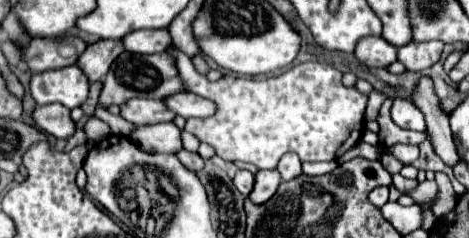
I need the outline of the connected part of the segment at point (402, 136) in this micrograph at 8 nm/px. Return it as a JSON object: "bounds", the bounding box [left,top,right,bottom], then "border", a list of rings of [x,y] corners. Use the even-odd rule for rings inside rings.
{"bounds":[378,99,426,147],"border":[[[386,99],[382,103],[382,109],[380,109],[380,115],[378,115],[378,125],[380,125],[380,131],[378,131],[378,139],[383,145],[390,147],[397,143],[420,145],[426,138],[425,133],[417,131],[406,131],[402,127],[398,127],[392,119],[390,119],[390,107],[392,107],[392,101]]]}

